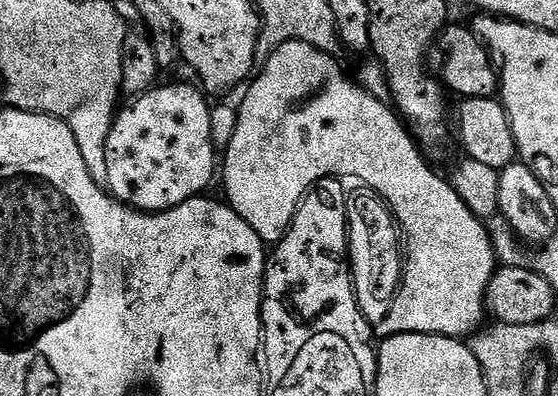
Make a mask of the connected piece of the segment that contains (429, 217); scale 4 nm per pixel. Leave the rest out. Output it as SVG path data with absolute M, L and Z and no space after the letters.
M289 41L281 44L271 54L266 55L263 71L259 75L256 73L250 79L251 87L247 90L247 95L243 98L243 106L238 107L239 119L237 120L237 132L233 132L233 140L225 147L227 159L221 162L221 182L227 189L225 195L226 201L238 212L239 215L255 229L259 239L264 244L278 244L287 229L291 227L291 222L295 219L295 212L299 208L299 203L303 200L303 195L311 189L315 183L320 182L322 178L338 176L342 170L351 170L351 174L363 174L367 182L375 182L391 202L395 202L395 210L399 210L399 218L407 222L407 234L411 234L411 270L407 270L407 286L403 286L403 298L395 305L395 314L383 326L383 336L392 334L443 334L446 338L462 339L464 336L470 336L484 325L483 314L485 318L485 295L489 280L495 275L497 269L497 259L495 249L491 243L491 238L487 234L487 228L484 219L479 218L467 207L465 200L457 196L454 186L446 177L443 178L426 162L420 143L411 139L411 134L405 127L399 123L400 115L388 103L377 100L369 91L363 89L358 81L343 78L339 71L339 66L334 62L335 59L330 53L321 51L305 42Z

